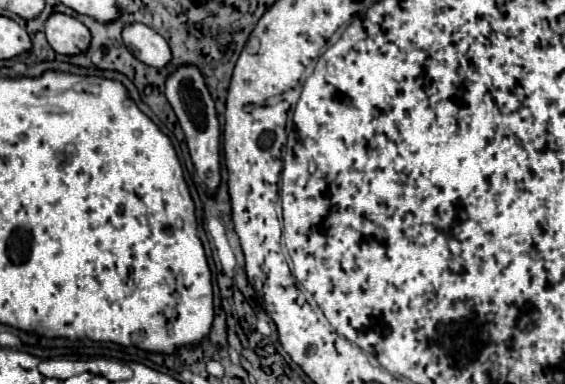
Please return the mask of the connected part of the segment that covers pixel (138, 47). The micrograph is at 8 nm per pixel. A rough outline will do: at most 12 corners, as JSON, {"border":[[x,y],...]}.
{"border":[[142,23],[122,37],[138,61],[162,69],[172,61],[168,41]]}

